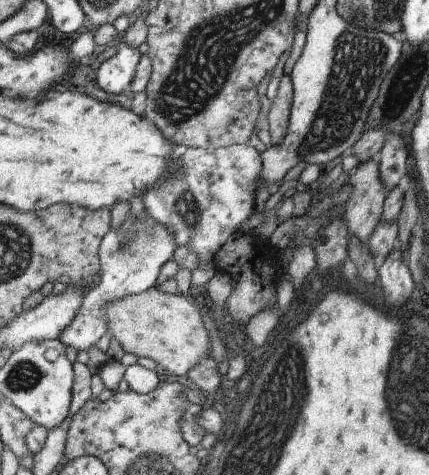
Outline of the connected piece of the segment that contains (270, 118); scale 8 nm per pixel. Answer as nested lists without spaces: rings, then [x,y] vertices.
[[[283,74],[279,79],[276,95],[266,115],[265,128],[269,131],[270,144],[281,145],[285,138],[287,116],[291,108],[292,84],[290,77]]]

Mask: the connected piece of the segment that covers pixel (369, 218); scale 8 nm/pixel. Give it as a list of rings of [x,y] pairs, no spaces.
[[[377,157],[367,162],[358,162],[349,178],[349,198],[345,202],[345,228],[348,236],[355,236],[367,244],[371,230],[380,218],[385,190],[379,180]]]

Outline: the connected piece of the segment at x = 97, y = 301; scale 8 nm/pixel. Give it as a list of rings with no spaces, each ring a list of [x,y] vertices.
[[[128,211],[121,228],[110,229],[103,236],[98,247],[99,283],[84,294],[76,316],[58,336],[57,340],[63,347],[71,346],[76,351],[87,351],[90,346],[96,346],[101,336],[108,334],[108,305],[125,296],[144,292],[155,285],[160,267],[171,259],[175,246],[172,235],[163,226],[154,222],[147,212],[145,217],[145,222],[133,222]]]

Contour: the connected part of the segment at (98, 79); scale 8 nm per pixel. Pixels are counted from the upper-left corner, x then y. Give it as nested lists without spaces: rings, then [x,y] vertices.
[[[121,39],[116,43],[117,53],[100,64],[94,78],[95,84],[101,90],[119,95],[122,90],[130,86],[141,55],[137,48],[131,48]]]

